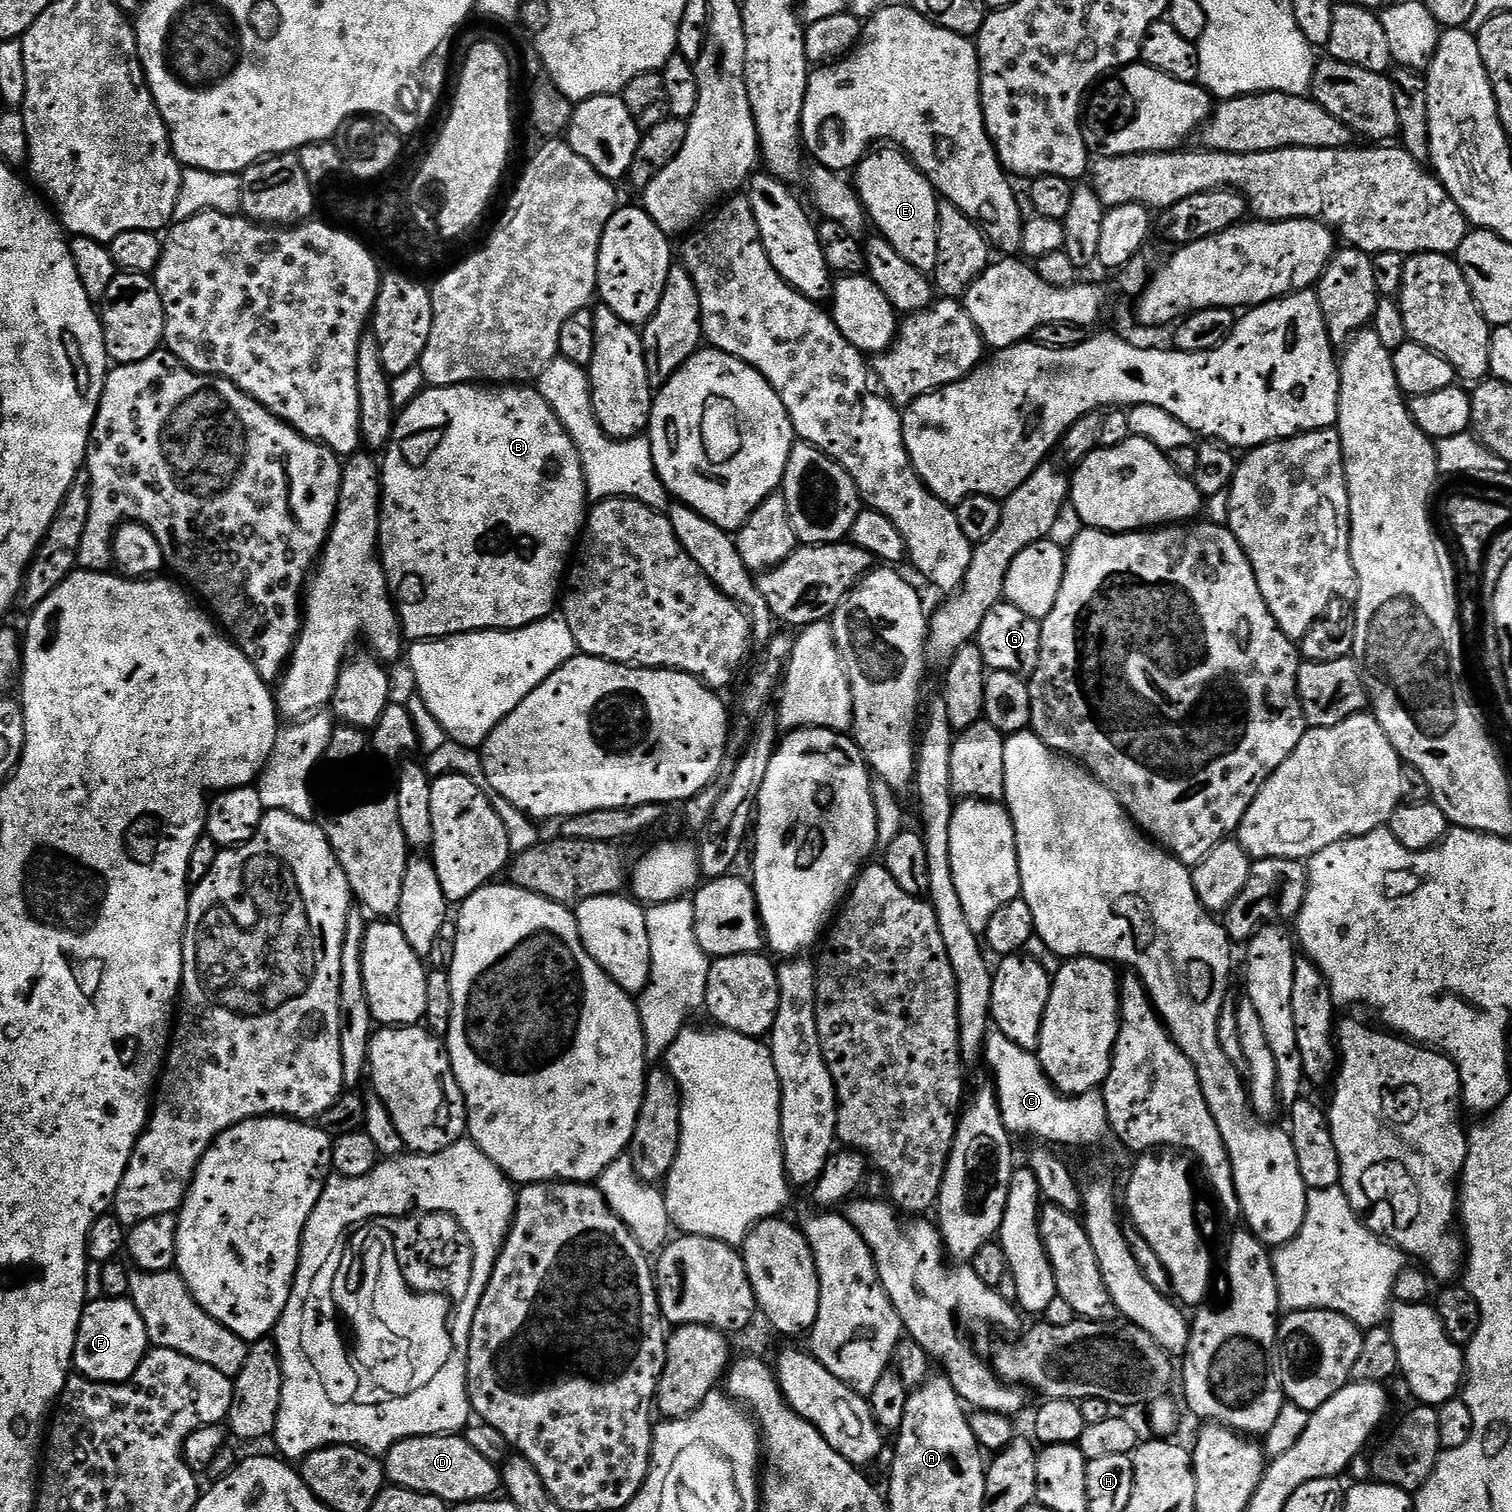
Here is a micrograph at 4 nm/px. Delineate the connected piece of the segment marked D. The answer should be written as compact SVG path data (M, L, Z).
M460 1434L415 1436L400 1440L383 1457L384 1474L389 1485L436 1496L449 1505L470 1500L487 1500L501 1491L500 1468L490 1463Z

